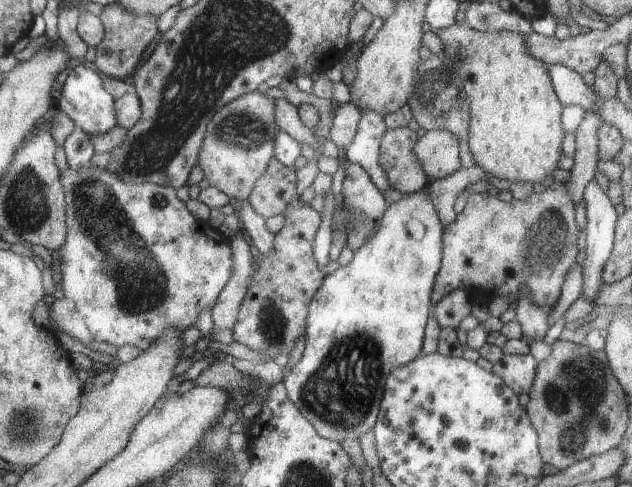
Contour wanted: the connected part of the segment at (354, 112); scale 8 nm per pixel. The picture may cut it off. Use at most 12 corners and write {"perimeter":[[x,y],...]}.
{"perimeter":[[340,104],[329,140],[346,150],[357,132],[361,110]]}

